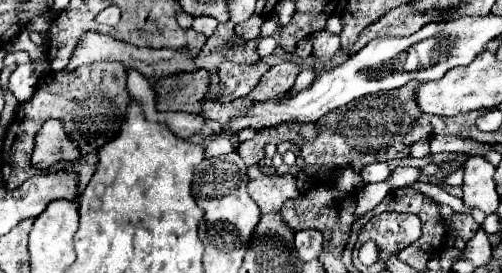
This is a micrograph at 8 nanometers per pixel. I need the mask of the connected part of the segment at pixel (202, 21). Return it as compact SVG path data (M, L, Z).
M196 16L194 22L192 22L192 28L196 32L202 32L204 36L212 36L216 26L218 26L218 22L214 18L210 18L210 16Z

